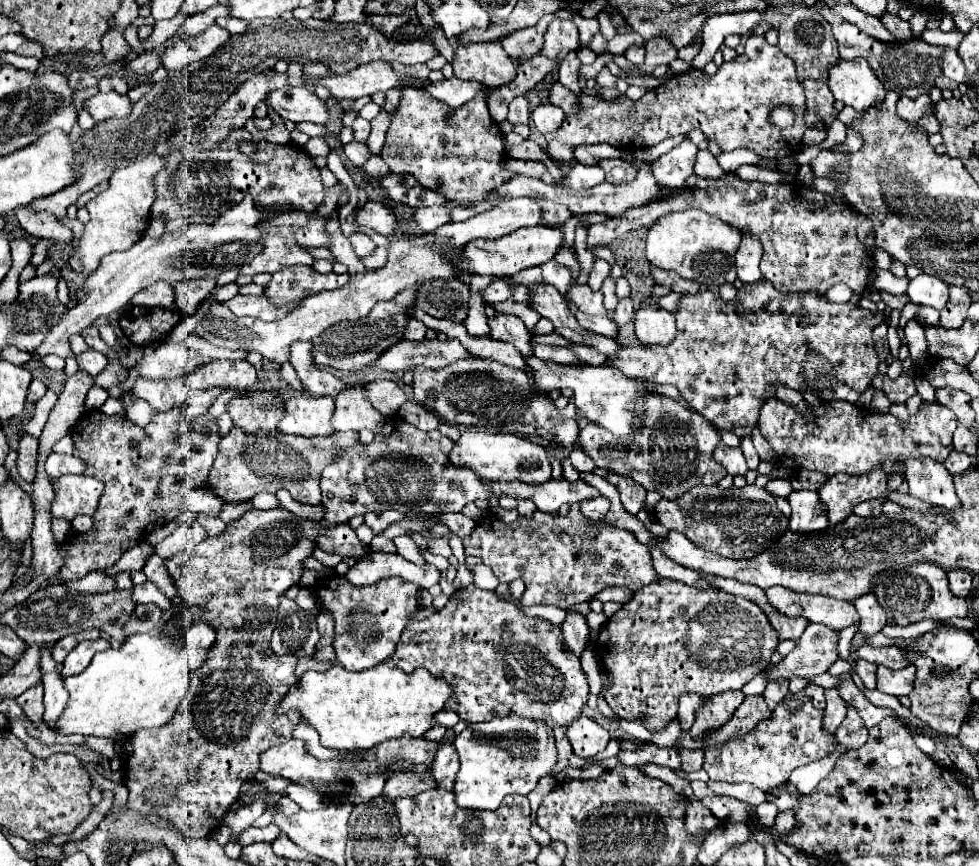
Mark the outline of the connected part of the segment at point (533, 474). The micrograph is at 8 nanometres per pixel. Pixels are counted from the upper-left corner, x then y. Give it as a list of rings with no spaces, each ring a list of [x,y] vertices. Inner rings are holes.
[[[464,431],[462,437],[456,441],[456,447],[450,451],[450,459],[456,465],[470,467],[490,481],[520,481],[526,485],[542,485],[550,479],[550,461],[546,457],[546,449],[512,433]]]

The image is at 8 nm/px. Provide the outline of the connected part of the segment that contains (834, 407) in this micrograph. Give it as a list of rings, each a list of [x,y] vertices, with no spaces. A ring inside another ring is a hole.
[[[768,399],[760,411],[758,429],[764,439],[770,443],[780,462],[791,472],[799,469],[820,471],[828,476],[846,471],[850,475],[862,475],[872,467],[884,467],[890,477],[890,469],[894,461],[904,465],[904,459],[914,453],[926,455],[936,453],[936,461],[944,463],[944,459],[952,451],[952,433],[956,429],[956,415],[940,405],[940,403],[922,403],[920,411],[910,417],[908,427],[902,429],[894,415],[878,415],[870,409],[858,409],[852,403],[836,401],[830,407],[816,407],[816,421],[806,423],[794,407],[784,405],[778,399]],[[783,457],[788,457],[783,462]],[[802,459],[802,461],[798,461]]]

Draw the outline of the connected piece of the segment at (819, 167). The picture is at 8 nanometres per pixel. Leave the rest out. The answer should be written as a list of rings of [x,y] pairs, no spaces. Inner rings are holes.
[[[822,151],[816,159],[810,161],[812,165],[812,171],[816,177],[830,177],[830,169],[834,167],[834,163],[842,161],[842,153],[828,153],[828,151]]]

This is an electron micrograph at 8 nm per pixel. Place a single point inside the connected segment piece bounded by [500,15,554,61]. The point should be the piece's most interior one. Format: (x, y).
(523, 44)

